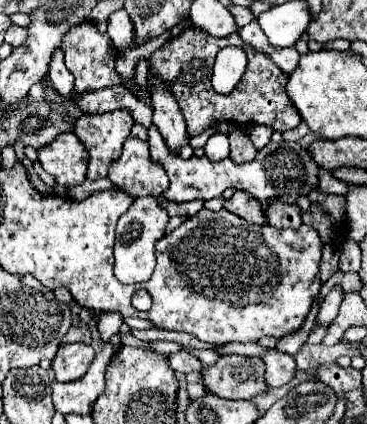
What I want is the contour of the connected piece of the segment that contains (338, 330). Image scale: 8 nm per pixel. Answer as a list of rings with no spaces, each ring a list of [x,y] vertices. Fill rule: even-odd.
[[[333,322],[333,324],[329,326],[325,338],[323,338],[323,344],[325,344],[325,346],[333,346],[333,344],[337,344],[337,342],[341,340],[341,336],[343,336],[343,328]]]

